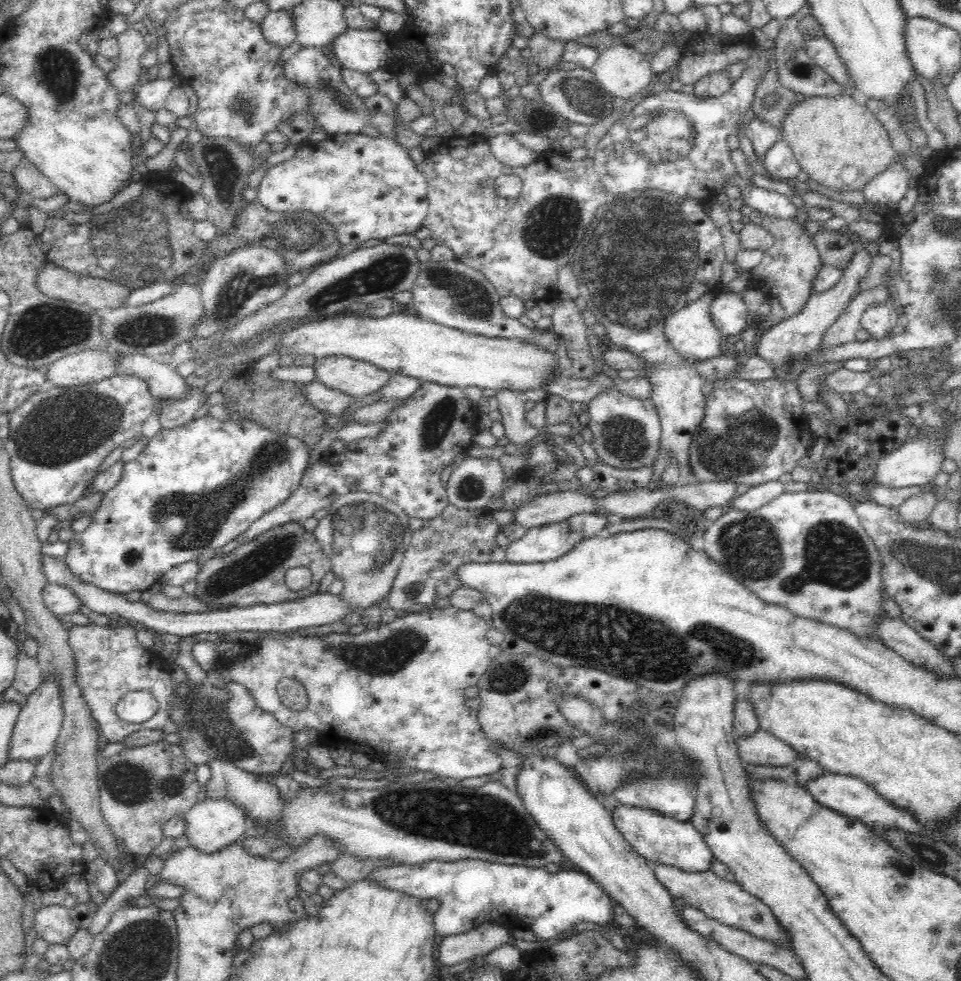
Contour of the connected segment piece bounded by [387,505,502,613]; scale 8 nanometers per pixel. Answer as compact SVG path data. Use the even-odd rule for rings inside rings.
M449 505L441 514L423 522L423 527L416 529L411 538L411 546L406 548L404 558L401 562L398 574L388 590L389 607L399 613L411 613L416 609L434 607L440 598L450 596L454 590L462 587L456 577L456 568L466 562L490 562L492 548L497 545L496 532L501 532L501 527L492 519L493 510L482 509L460 509Z

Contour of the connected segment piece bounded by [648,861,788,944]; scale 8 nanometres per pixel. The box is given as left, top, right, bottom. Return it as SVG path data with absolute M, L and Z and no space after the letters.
M648 861L648 863L652 865L654 875L662 887L666 888L666 891L673 897L682 898L686 905L699 908L706 916L719 920L722 924L739 928L754 936L761 936L780 944L787 943L787 932L778 925L770 907L764 905L758 897L750 895L738 883L724 880L710 870L688 872L661 862Z

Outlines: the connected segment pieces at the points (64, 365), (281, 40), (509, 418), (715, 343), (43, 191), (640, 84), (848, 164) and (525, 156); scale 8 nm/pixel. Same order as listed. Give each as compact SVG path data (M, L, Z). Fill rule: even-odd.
M82 351L56 360L46 368L46 384L75 387L104 380L118 372L117 360L110 353Z
M270 11L261 23L262 35L266 43L280 47L288 47L295 40L295 31L288 11Z
M530 388L530 390L497 390L495 397L501 412L501 422L505 428L505 436L509 442L522 446L521 454L529 452L528 444L534 434L540 433L540 429L527 424L525 419L526 409L538 401L542 401L548 394L542 388Z
M713 293L703 295L698 301L686 305L666 319L666 338L672 345L672 348L688 363L696 364L725 355L724 350L720 347L720 343L724 340L724 337L714 326L710 314L710 305L714 301L714 298L715 294Z
M22 159L12 175L18 187L37 198L48 198L58 194L59 190L28 159Z
M621 43L600 51L589 69L606 92L626 99L640 93L654 76L646 54Z
M850 94L796 95L796 102L782 118L779 138L790 145L810 179L836 191L861 190L870 178L884 172L897 154L882 123L863 100Z
M498 134L489 140L492 154L502 164L510 167L522 167L534 162L536 152L524 147L507 134Z

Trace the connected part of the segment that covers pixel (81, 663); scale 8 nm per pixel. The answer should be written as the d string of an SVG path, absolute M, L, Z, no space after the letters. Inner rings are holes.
M90 622L89 625L74 625L69 629L68 642L74 653L74 675L80 692L90 710L91 718L98 723L103 743L116 743L136 732L162 730L171 720L170 696L173 681L170 679L170 664L160 655L151 652L137 640L137 632L131 627L107 628ZM146 690L158 702L158 711L140 725L120 721L115 706L122 696L130 691Z

